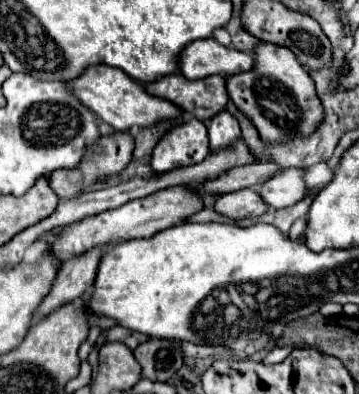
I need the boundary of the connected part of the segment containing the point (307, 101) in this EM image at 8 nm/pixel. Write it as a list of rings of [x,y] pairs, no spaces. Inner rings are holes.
[[[260,42],[254,50],[256,66],[244,74],[226,76],[226,90],[230,100],[254,122],[260,138],[266,142],[286,142],[288,138],[300,134],[308,136],[322,122],[322,106],[314,90],[314,82],[292,54],[292,50]]]

